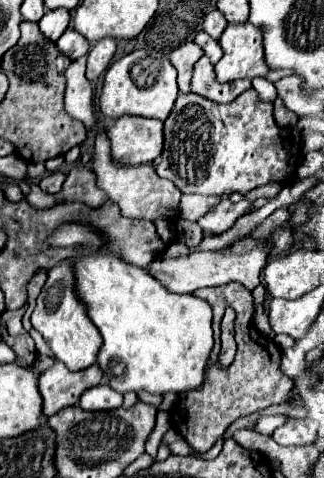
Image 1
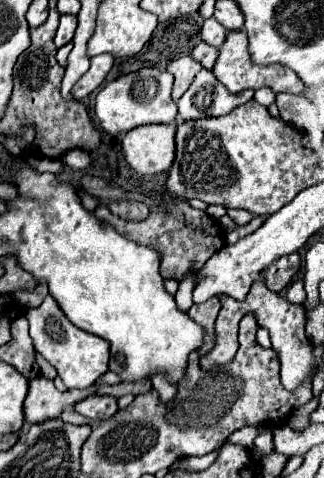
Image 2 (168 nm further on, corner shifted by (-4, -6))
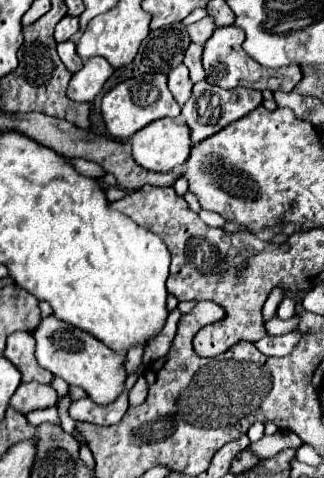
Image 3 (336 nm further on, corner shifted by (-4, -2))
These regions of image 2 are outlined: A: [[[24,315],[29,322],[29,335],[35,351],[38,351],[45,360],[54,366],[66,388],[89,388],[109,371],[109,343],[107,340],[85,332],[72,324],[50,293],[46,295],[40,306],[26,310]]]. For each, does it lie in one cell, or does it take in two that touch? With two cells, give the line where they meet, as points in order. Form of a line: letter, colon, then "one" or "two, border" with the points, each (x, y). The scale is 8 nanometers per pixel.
A: one

